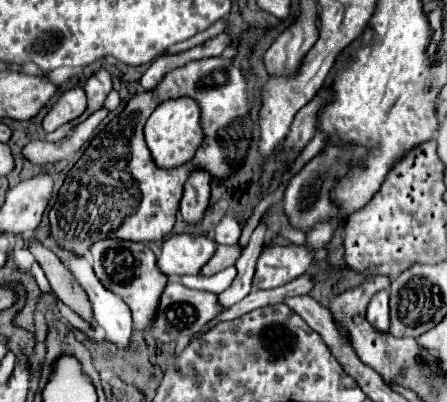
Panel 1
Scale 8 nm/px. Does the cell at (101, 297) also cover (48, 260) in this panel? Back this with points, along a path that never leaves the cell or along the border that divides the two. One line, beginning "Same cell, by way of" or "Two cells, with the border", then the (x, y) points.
Two cells, with the border (50, 250), (58, 256), (58, 259), (71, 271), (74, 279), (81, 285), (81, 288), (85, 290), (92, 304), (96, 327)

